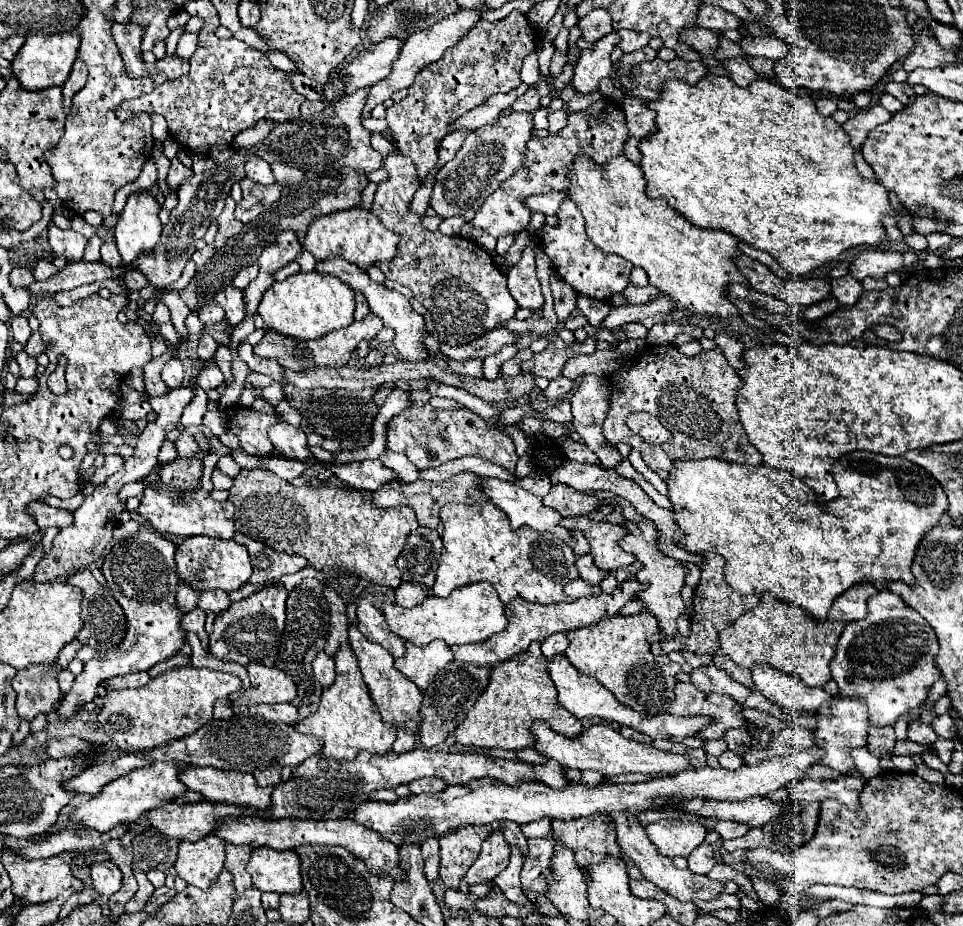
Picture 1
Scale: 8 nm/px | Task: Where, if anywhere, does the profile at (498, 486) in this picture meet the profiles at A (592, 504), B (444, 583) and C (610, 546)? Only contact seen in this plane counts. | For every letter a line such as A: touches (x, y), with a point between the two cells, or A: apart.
A: touches (552, 508)
B: touches (525, 526)
C: touches (564, 526)

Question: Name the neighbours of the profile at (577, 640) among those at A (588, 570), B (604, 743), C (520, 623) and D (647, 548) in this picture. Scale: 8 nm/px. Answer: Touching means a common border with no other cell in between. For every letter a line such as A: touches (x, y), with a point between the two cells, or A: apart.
A: apart
B: apart
C: touches (593, 624)
D: touches (657, 623)

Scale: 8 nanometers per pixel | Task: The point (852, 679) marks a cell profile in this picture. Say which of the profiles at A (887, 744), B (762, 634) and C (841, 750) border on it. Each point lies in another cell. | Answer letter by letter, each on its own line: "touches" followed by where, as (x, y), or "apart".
A: touches (881, 726)
B: touches (843, 630)
C: touches (863, 699)

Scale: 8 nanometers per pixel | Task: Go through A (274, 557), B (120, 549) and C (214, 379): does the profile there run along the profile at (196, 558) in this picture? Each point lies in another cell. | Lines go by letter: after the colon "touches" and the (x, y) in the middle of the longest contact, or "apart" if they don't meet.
A: touches (248, 554)
B: touches (174, 565)
C: apart

